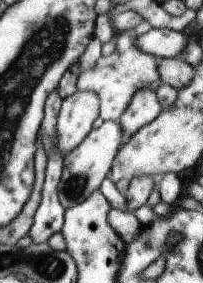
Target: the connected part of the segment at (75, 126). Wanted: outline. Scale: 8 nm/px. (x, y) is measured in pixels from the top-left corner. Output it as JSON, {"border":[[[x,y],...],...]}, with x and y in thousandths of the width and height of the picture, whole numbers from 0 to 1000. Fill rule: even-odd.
{"border":[[[379,318],[315,346],[276,438],[276,523],[325,548],[458,456],[473,417],[493,410],[493,346],[473,325]]]}

